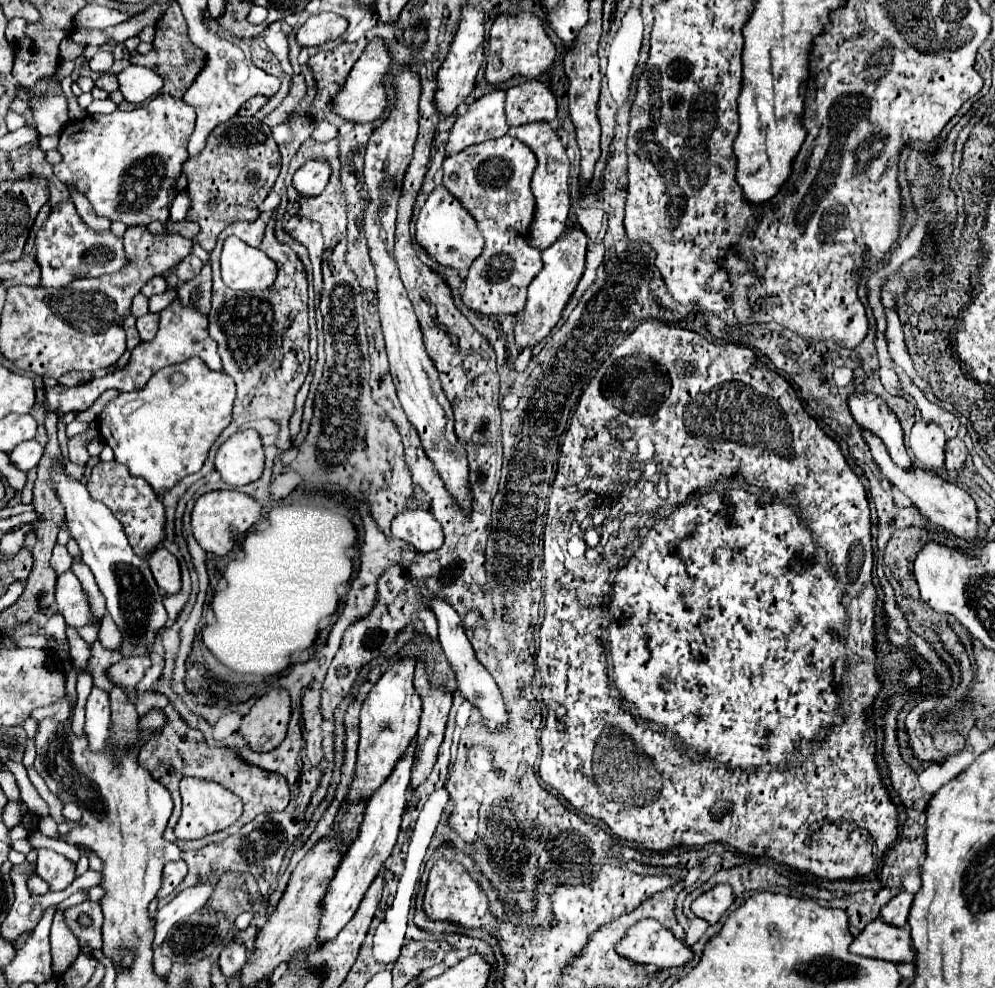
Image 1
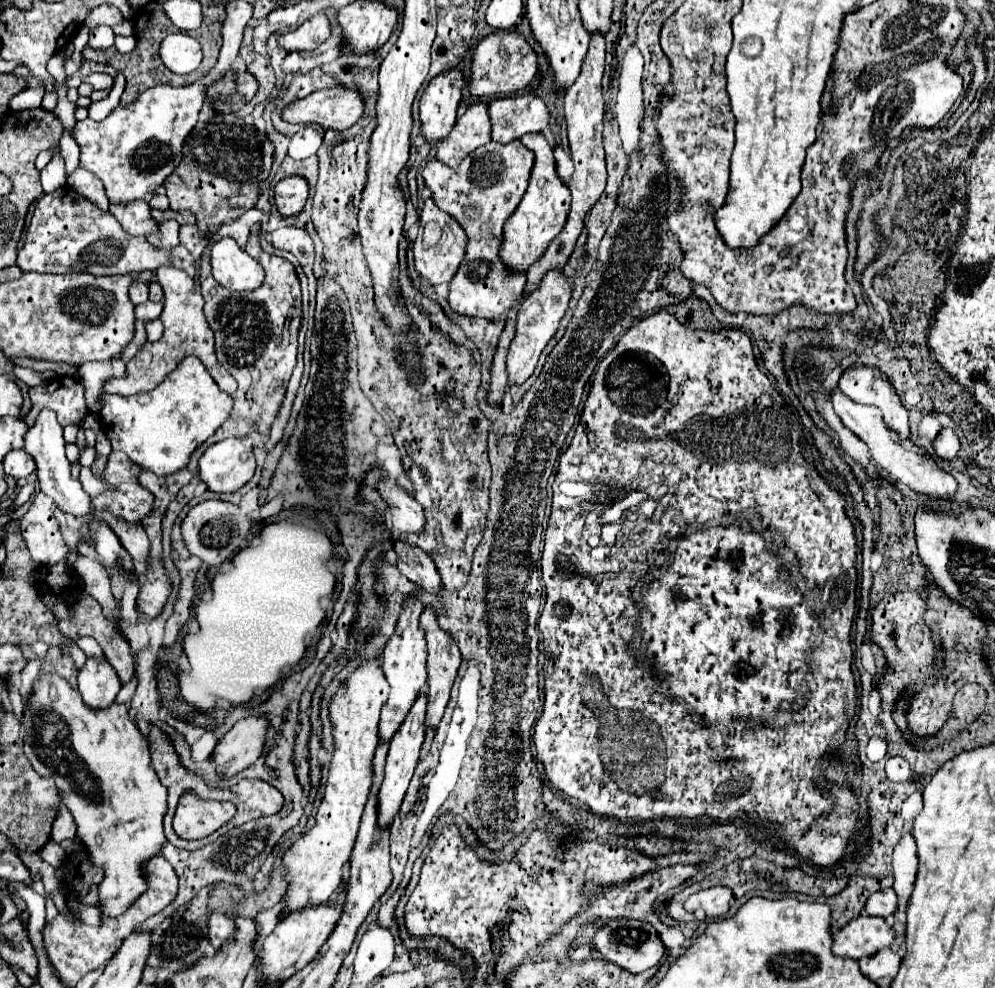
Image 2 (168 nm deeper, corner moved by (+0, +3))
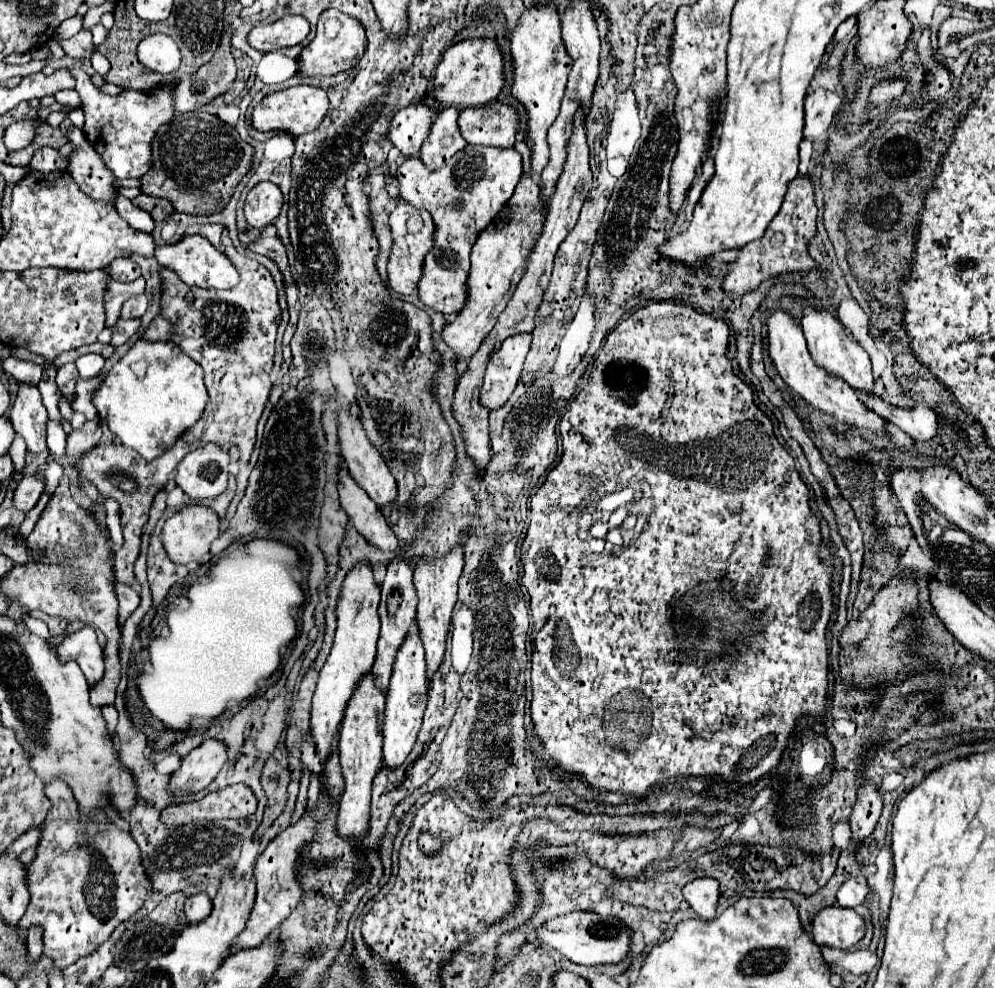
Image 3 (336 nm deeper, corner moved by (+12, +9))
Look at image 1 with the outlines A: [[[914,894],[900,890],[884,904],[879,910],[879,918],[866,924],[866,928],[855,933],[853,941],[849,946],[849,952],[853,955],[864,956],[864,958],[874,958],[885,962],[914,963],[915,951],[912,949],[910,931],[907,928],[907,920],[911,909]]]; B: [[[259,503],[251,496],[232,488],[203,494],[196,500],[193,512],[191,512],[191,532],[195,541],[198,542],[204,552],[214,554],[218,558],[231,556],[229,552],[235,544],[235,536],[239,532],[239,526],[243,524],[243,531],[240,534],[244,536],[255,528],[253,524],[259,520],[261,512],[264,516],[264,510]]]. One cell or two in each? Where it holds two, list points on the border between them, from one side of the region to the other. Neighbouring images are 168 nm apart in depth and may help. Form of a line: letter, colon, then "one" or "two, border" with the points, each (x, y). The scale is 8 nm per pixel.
A: two, border (878, 918), (891, 925), (906, 928)
B: one

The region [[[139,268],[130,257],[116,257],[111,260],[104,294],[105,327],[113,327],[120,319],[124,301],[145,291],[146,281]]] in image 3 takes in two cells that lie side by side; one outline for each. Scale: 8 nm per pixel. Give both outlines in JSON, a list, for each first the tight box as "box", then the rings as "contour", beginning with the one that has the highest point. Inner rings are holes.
[{"box":[108,257,141,283],"contour":[[[116,257],[116,259],[111,260],[108,273],[112,274],[113,278],[117,281],[129,283],[141,276],[139,268],[137,263],[130,257]]]},{"box":[104,273,145,327],"contour":[[[108,273],[108,281],[105,286],[104,308],[106,311],[105,327],[113,327],[114,323],[120,319],[121,307],[123,302],[130,299],[131,296],[139,295],[145,291],[145,279],[140,276],[135,281],[122,283],[113,278],[112,274]]]}]

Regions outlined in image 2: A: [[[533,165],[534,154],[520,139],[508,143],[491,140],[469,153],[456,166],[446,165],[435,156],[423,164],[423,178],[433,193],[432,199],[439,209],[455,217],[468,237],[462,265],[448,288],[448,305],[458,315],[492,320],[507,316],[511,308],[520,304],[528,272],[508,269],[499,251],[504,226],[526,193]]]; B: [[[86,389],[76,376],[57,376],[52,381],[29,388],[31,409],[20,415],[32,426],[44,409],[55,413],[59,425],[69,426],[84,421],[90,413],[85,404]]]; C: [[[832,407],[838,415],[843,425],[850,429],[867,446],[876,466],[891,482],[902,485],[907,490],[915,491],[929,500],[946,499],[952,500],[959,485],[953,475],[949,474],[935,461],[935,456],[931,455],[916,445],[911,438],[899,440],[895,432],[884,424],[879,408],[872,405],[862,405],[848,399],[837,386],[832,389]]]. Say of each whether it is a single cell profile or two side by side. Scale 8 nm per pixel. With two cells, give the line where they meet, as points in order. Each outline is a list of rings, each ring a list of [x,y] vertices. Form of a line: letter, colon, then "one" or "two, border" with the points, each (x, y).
A: one
B: one
C: one

